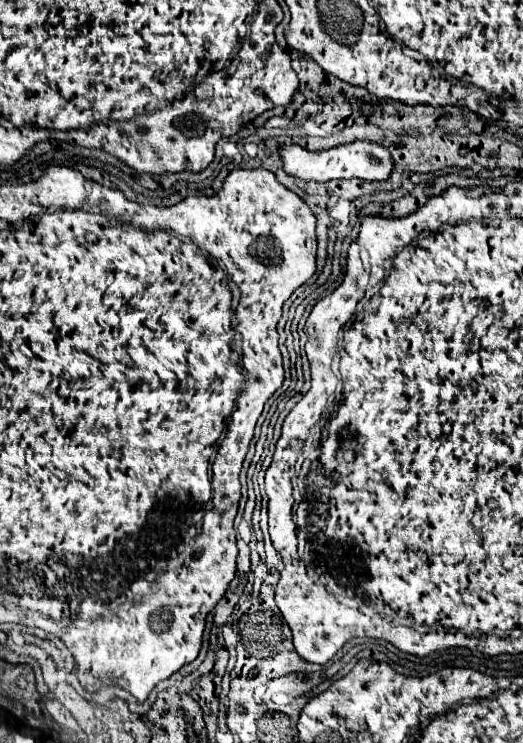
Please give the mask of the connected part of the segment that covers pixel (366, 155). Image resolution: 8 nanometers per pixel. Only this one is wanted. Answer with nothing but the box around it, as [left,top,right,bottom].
[280,141,394,181]

